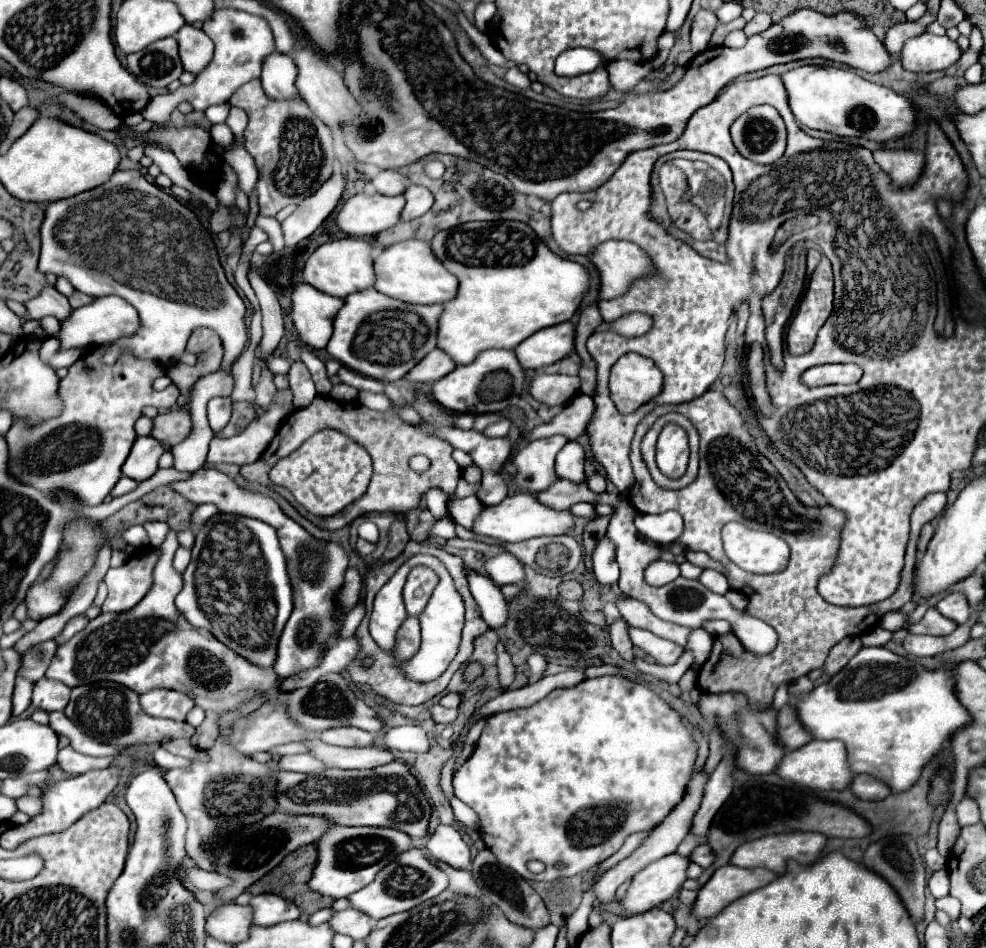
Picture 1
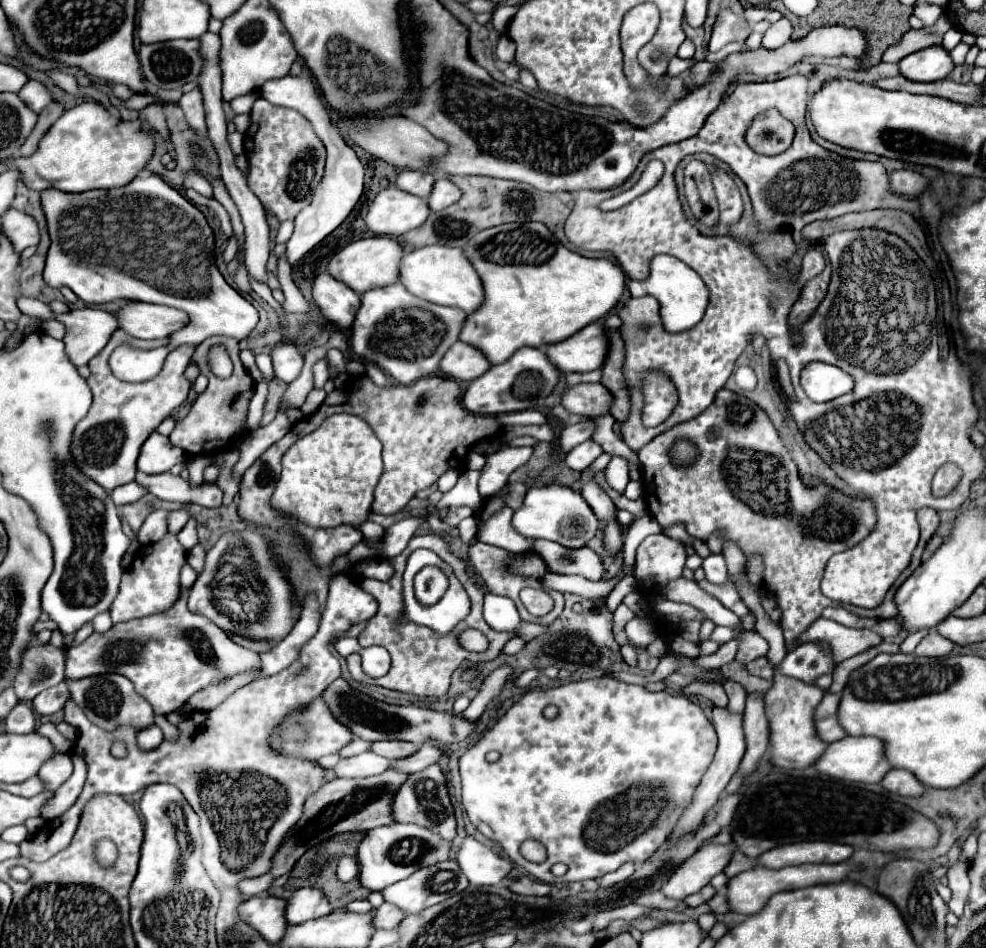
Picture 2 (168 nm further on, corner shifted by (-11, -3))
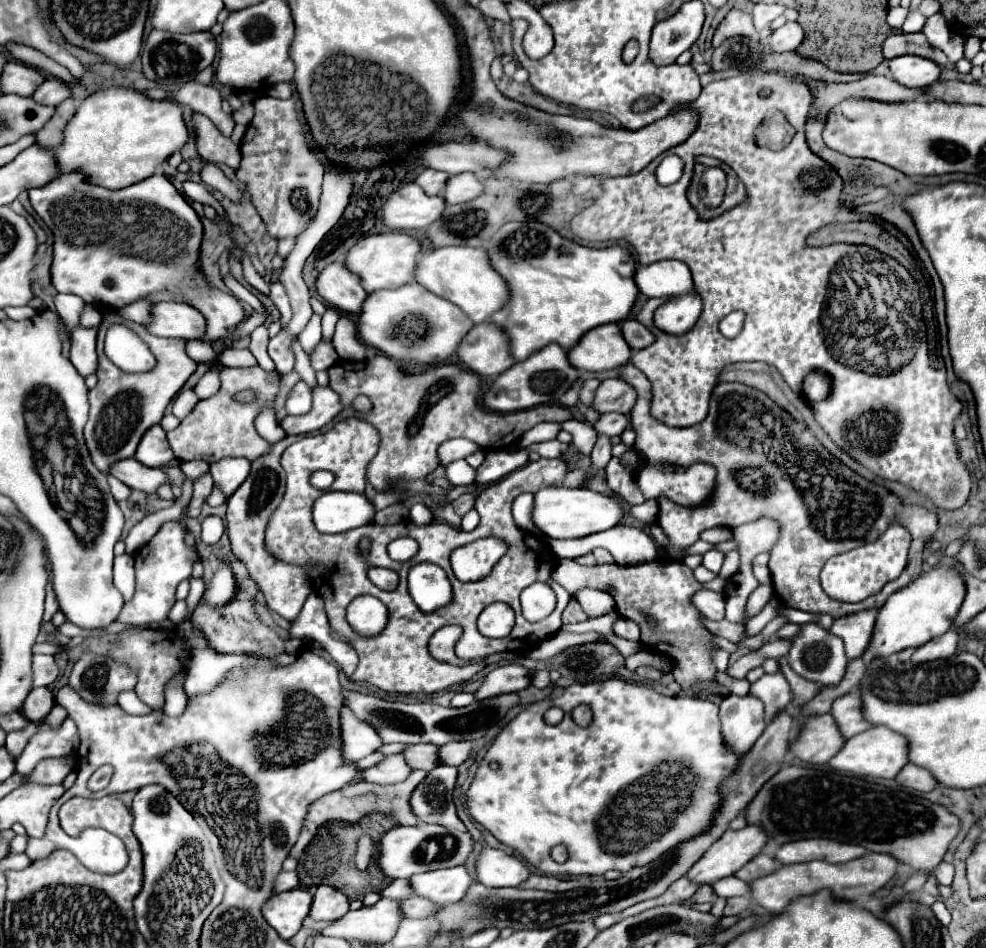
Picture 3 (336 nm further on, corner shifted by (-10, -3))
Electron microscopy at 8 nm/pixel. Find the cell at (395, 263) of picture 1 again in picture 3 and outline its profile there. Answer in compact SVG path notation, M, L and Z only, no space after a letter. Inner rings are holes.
M441 247L425 253L417 261L415 281L427 291L461 307L473 323L487 321L505 305L505 299L509 297L505 281L497 275L497 271L493 271L493 267L489 267L489 259L481 247Z

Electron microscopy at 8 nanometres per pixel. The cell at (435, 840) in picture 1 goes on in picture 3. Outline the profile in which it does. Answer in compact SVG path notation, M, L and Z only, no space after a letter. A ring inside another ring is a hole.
M483 847L477 857L475 871L477 881L487 887L517 887L531 875L521 859L491 847Z

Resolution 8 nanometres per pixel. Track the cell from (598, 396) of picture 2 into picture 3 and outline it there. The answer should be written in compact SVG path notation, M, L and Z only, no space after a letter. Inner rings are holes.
M605 379L601 381L599 389L595 391L593 397L593 409L597 413L623 413L627 415L633 407L633 399L637 395L633 393L633 387L627 387L625 381L621 379Z

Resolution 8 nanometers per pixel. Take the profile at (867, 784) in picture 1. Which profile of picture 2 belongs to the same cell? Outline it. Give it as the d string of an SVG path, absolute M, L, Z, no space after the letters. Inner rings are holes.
M892 769L882 779L882 787L892 793L900 793L902 797L918 797L924 793L924 785L906 769Z

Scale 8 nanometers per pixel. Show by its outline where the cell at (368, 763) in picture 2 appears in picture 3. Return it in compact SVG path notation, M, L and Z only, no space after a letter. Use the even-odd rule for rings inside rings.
M387 755L377 765L363 769L363 779L371 783L399 783L409 775L409 765L399 755Z

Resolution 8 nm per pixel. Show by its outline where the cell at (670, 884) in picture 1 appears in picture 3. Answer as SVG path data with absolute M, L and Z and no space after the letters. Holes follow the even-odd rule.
M747 825L739 831L727 829L725 835L721 835L721 839L715 841L687 871L685 877L697 885L713 885L751 861L763 849L765 841L765 831L757 825Z

